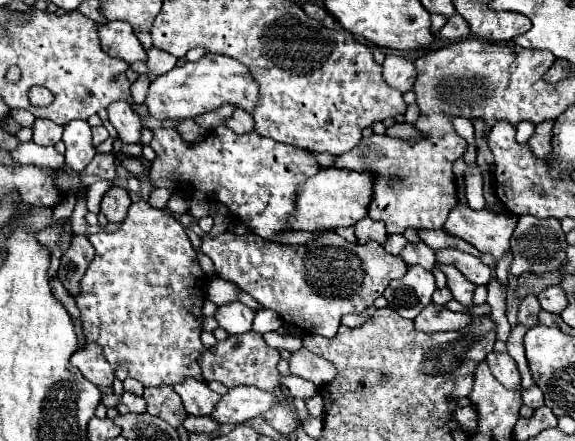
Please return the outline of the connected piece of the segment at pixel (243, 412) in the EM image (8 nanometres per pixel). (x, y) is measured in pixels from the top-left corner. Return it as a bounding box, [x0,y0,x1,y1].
[211,387,273,423]

